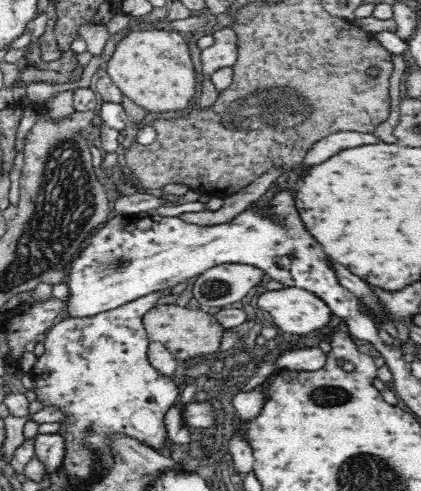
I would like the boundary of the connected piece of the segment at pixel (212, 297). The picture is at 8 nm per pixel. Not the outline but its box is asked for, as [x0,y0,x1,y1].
[192,263,264,307]

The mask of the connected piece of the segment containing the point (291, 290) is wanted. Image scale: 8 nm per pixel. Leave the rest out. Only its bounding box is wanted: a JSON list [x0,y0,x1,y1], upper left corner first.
[258,286,330,333]

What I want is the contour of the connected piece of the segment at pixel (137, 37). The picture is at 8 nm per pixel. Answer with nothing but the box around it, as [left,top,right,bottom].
[107,30,196,115]

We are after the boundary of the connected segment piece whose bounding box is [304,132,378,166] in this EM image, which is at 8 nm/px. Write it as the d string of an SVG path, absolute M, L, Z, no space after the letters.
M338 132L338 134L326 136L308 150L304 158L304 166L320 164L344 148L354 148L354 146L364 146L364 144L378 144L378 140L372 134L358 134L358 132Z

